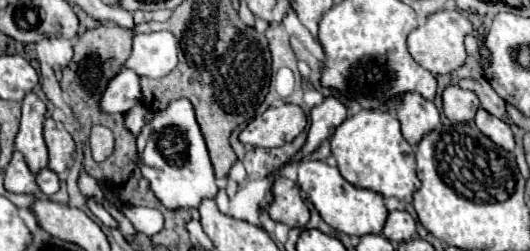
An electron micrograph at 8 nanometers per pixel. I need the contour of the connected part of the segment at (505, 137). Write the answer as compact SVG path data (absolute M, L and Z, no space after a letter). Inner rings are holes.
M482 107L476 111L476 127L490 139L494 139L494 143L498 143L500 147L504 147L506 151L512 151L514 149L514 135L512 135L512 129L506 121L502 121L500 117L494 117L490 115L488 111L484 111Z

